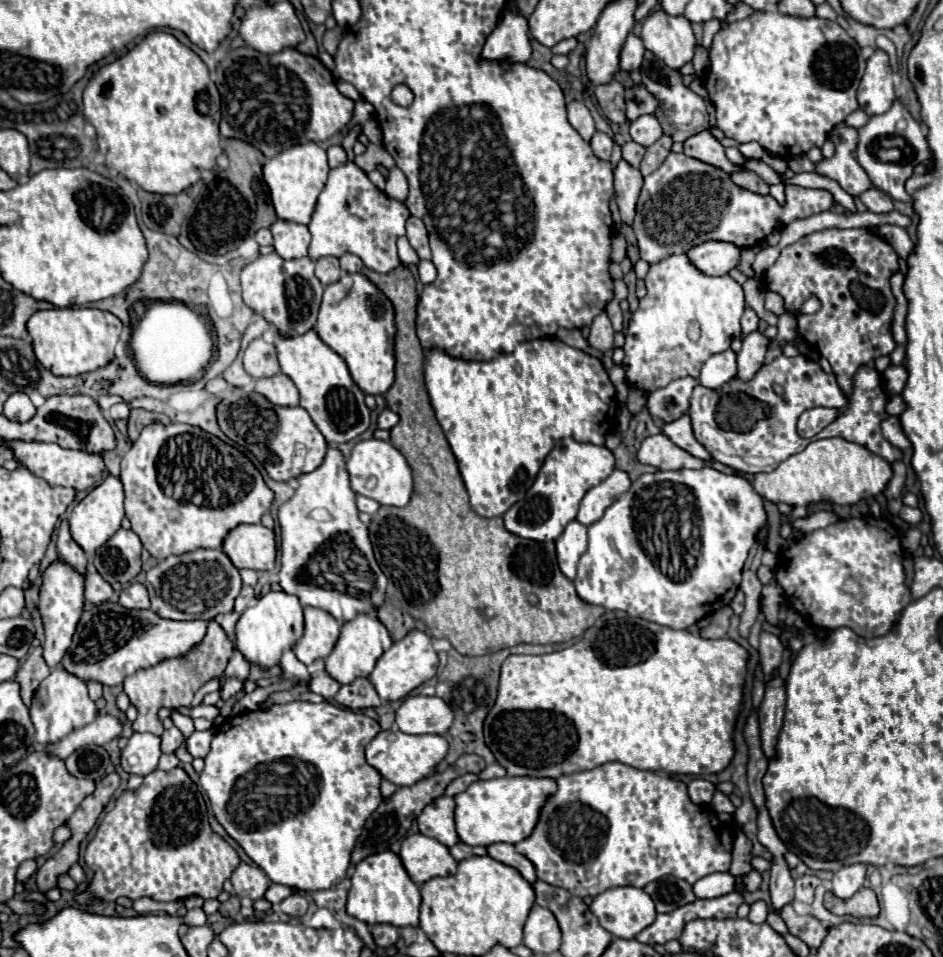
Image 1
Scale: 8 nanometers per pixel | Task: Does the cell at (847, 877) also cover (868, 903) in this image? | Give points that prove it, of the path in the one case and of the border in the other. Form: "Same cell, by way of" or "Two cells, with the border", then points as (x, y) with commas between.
Two cells, with the border (829, 889), (839, 899), (848, 899), (863, 887)

